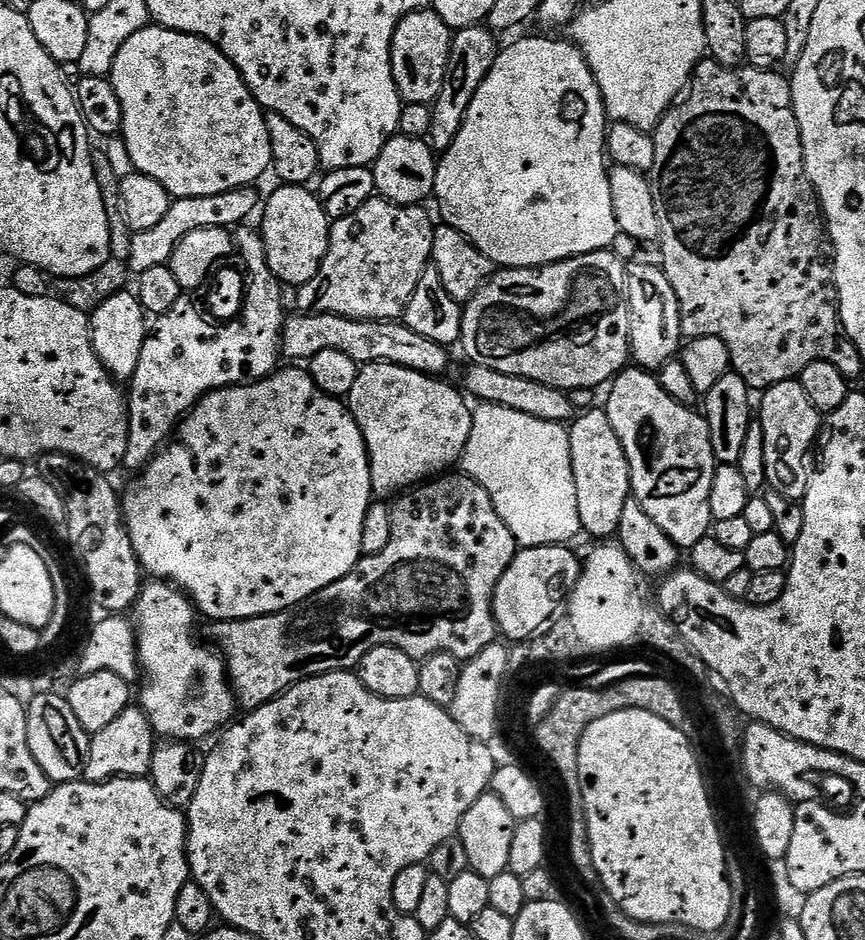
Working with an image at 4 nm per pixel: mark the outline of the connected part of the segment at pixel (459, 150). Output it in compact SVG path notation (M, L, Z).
M528 36L525 40L516 40L509 48L501 47L496 54L496 61L490 70L490 74L486 74L486 78L482 82L482 86L478 86L478 90L474 94L474 102L470 102L470 110L466 110L464 121L462 122L462 130L458 130L458 138L454 138L447 150L439 157L436 165L436 191L434 193L434 201L440 207L443 223L449 224L454 230L458 230L476 249L482 254L486 254L486 258L492 260L493 265L503 266L505 268L540 268L544 264L553 264L559 260L569 260L575 256L582 254L590 254L591 252L600 252L604 249L611 249L618 237L618 229L616 227L616 219L614 218L614 202L610 194L610 171L609 161L606 159L606 137L610 127L608 113L604 111L604 99L598 90L598 82L594 78L594 74L590 70L590 66L586 62L586 58L582 54L582 50L572 43L571 39L564 40L547 40L544 36Z

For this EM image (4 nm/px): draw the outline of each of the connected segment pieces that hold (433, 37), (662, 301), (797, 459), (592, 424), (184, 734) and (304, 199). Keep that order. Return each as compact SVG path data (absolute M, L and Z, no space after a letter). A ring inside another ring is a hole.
M428 6L421 8L419 12L406 14L406 18L398 22L392 39L390 62L398 94L404 104L431 106L436 103L446 82L446 66L450 62L453 35L453 29L448 28L443 18Z
M629 263L627 286L631 363L637 368L644 369L645 372L659 373L662 366L677 359L682 348L678 294L674 294L674 286L670 286L670 278L666 278L664 269L659 263Z
M799 379L778 382L774 386L763 389L761 398L758 400L758 423L762 426L762 434L766 434L766 478L767 487L773 492L778 492L791 500L803 501L808 489L810 464L808 451L817 443L822 432L822 416L806 398L806 390L802 390Z
M597 407L581 411L571 421L568 437L580 527L585 533L597 536L597 541L607 541L619 533L622 510L632 496L632 479L622 442L618 442L618 434L614 434L614 426L610 426L607 411Z
M148 582L141 588L134 609L138 659L142 669L142 681L144 680L144 689L141 692L139 689L138 692L138 704L150 718L152 728L160 738L201 742L207 736L215 737L233 723L237 715L238 697L232 687L226 661L215 647L207 648L195 640L196 620L198 621L198 613L191 599L176 585Z
M286 184L277 189L269 198L268 205L267 200L263 205L264 221L258 224L258 231L264 237L268 265L277 280L284 286L299 286L310 282L310 278L318 274L328 249L330 221L320 204L319 195L311 187Z

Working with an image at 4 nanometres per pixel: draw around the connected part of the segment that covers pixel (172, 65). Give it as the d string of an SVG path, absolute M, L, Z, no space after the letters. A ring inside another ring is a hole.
M159 26L143 28L138 30L138 34L133 34L132 37L126 38L126 42L122 42L122 50L118 50L118 58L114 58L110 79L118 94L118 102L122 102L122 118L124 119L122 139L126 142L126 150L130 150L133 169L154 178L154 182L162 182L162 186L168 191L169 196L185 200L186 198L202 198L223 192L233 192L235 188L247 188L255 185L257 183L255 180L264 171L267 173L271 169L270 134L266 130L264 121L266 113L260 103L252 97L251 90L240 77L240 71L208 40Z

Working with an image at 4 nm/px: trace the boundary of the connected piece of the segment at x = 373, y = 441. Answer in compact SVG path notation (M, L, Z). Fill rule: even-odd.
M366 364L361 367L358 379L354 382L354 390L350 390L346 398L346 407L352 413L354 422L358 422L368 447L373 497L399 497L405 490L439 477L455 469L452 468L455 464L457 467L461 463L472 429L473 409L468 408L469 401L459 387L451 388L444 382L443 379L393 364Z

